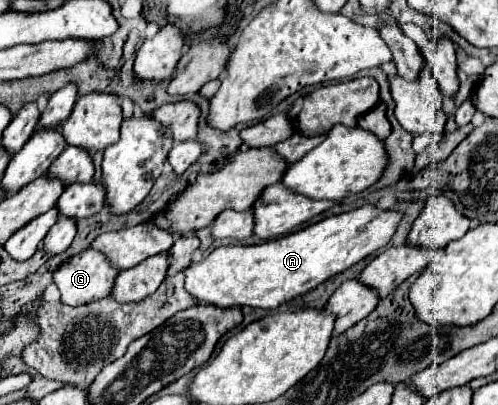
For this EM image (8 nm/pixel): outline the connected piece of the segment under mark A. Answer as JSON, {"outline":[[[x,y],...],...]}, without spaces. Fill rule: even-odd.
{"outline":[[[364,205],[260,245],[222,245],[200,263],[190,263],[184,269],[184,289],[198,303],[222,309],[244,305],[276,309],[384,247],[396,231],[398,219],[400,215],[396,211]]]}

